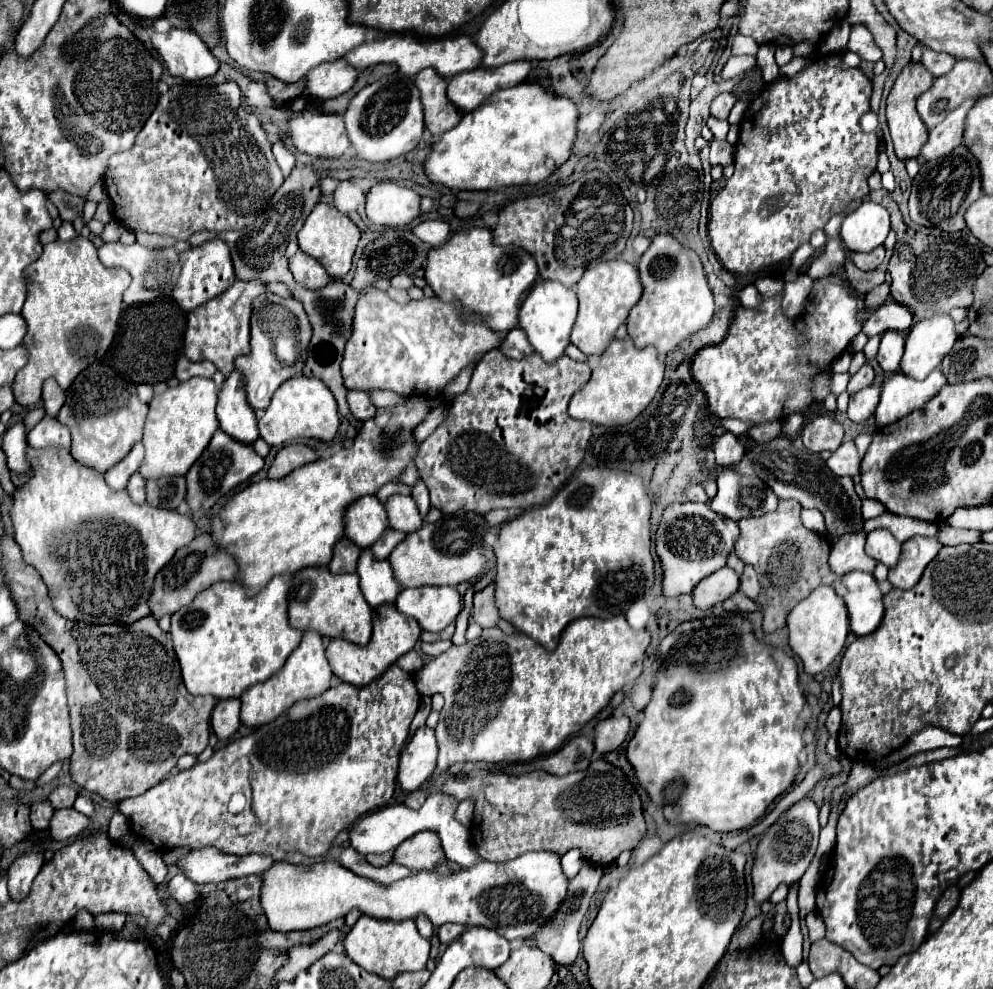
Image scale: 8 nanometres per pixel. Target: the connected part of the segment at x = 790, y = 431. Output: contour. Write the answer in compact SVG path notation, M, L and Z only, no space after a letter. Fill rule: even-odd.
M796 411L796 413L792 413L792 415L788 415L788 417L784 419L782 431L784 431L786 435L796 435L796 433L800 431L800 427L802 427L802 413Z

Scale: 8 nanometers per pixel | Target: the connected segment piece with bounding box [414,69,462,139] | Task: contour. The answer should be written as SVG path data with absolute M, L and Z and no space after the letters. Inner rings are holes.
M424 69L414 77L414 83L420 91L426 129L434 135L434 139L460 123L462 113L446 97L446 79L442 79L434 69Z

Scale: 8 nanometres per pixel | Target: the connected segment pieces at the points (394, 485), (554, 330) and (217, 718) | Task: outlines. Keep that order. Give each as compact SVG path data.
M390 482L381 487L376 493L376 497L381 503L385 503L387 499L393 494L408 495L412 491L412 488L400 482Z
M538 279L522 303L520 327L526 329L528 341L532 343L534 351L538 351L546 363L554 363L564 355L570 343L570 333L572 333L576 315L578 315L578 297L574 289L564 287L558 281Z
M238 699L218 701L212 711L210 725L218 739L232 737L240 727L240 701Z

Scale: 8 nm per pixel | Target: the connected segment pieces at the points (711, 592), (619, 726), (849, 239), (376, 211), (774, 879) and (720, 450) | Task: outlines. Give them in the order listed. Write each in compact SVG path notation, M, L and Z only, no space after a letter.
M724 567L712 573L712 577L700 581L700 585L696 585L692 593L694 605L698 609L710 609L716 603L722 603L724 599L732 597L732 593L736 593L738 589L740 589L740 577L736 575L734 569Z
M608 717L596 725L594 731L594 745L598 755L606 755L614 749L618 749L630 729L630 719L628 717Z
M864 201L850 213L840 229L840 237L850 251L872 251L882 245L890 231L890 215L874 201Z
M394 181L378 183L366 195L366 215L376 225L408 225L420 215L420 195Z
M804 797L796 805L792 805L780 819L762 835L762 841L756 849L756 861L752 869L752 883L754 883L754 899L758 903L766 901L780 885L792 885L800 881L806 873L808 865L812 863L816 849L818 849L818 807L810 797Z
M724 433L714 439L714 453L716 453L716 465L720 467L732 467L742 461L744 447L740 445L738 437L732 433Z

